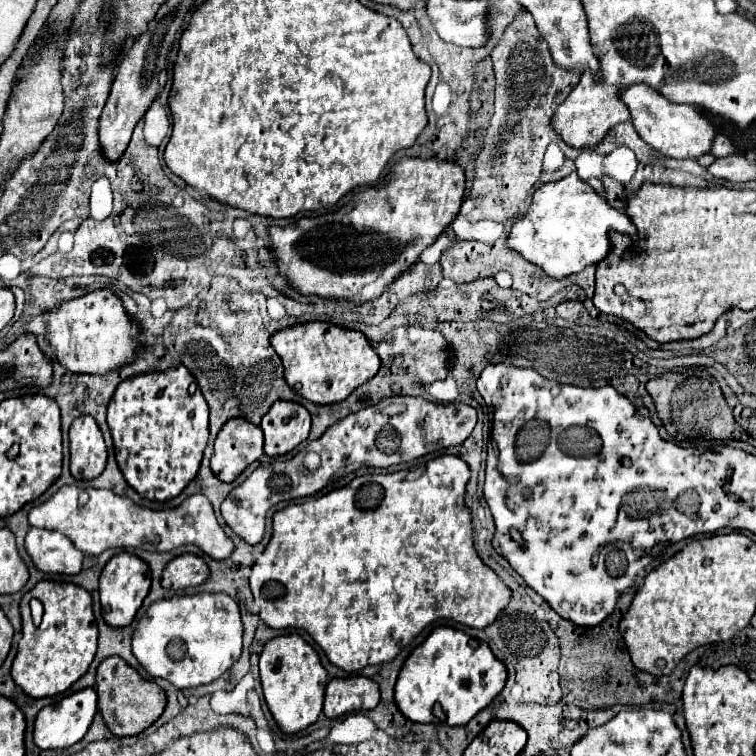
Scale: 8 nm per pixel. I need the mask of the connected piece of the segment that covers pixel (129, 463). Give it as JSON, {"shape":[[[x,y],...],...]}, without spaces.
{"shape":[[[187,367],[123,381],[107,407],[117,465],[125,481],[149,501],[175,499],[197,475],[209,441],[209,407]]]}

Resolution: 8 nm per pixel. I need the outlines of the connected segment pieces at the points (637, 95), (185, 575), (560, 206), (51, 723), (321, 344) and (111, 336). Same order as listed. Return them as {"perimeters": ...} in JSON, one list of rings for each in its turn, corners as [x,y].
{"perimeters":[[[[643,83],[629,85],[627,89],[623,89],[619,93],[619,99],[627,105],[631,123],[633,123],[637,135],[653,149],[657,149],[663,155],[673,157],[673,159],[697,159],[699,155],[709,153],[711,141],[715,137],[715,129],[697,111],[697,107],[673,103],[665,95],[661,95],[659,91],[651,89],[649,85],[643,85]]],[[[185,553],[167,563],[161,585],[163,585],[163,589],[181,591],[187,587],[197,587],[197,585],[205,583],[207,579],[209,579],[207,563],[197,555]]],[[[571,173],[561,181],[541,185],[533,193],[531,207],[523,219],[515,221],[507,245],[539,265],[549,277],[563,279],[605,259],[613,247],[611,233],[629,235],[629,249],[637,249],[637,229],[633,227],[631,217],[613,209],[601,193],[581,181],[577,173]]],[[[93,687],[67,695],[57,705],[43,707],[35,719],[35,729],[33,729],[35,745],[41,749],[69,749],[71,745],[75,745],[85,737],[95,711],[97,711],[97,693]]],[[[303,323],[277,331],[271,345],[283,361],[287,385],[311,403],[339,403],[347,399],[357,387],[373,379],[381,367],[379,355],[369,345],[361,331],[341,329],[329,323]]],[[[111,289],[91,291],[79,299],[63,303],[51,311],[47,339],[55,347],[57,359],[73,373],[105,375],[133,363],[143,349],[143,329],[125,311],[121,299]]]]}

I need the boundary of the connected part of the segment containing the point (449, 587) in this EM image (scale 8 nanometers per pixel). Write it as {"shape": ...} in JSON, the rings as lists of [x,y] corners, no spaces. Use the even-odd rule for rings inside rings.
{"shape":[[[441,455],[433,461],[429,461],[423,467],[423,473],[419,477],[413,475],[413,469],[409,471],[397,471],[397,473],[387,473],[387,475],[361,475],[355,477],[349,485],[339,487],[335,491],[329,491],[327,495],[319,499],[311,499],[301,505],[289,505],[273,515],[273,537],[267,545],[267,549],[259,555],[251,569],[251,591],[255,597],[255,603],[259,607],[259,617],[265,621],[265,625],[273,629],[305,629],[325,651],[329,661],[347,671],[355,673],[365,669],[367,665],[383,665],[399,655],[401,649],[405,649],[423,629],[425,625],[437,621],[437,619],[453,619],[457,623],[463,623],[467,627],[475,629],[485,629],[495,621],[495,617],[509,605],[511,591],[509,587],[495,575],[493,569],[489,569],[479,555],[475,553],[473,547],[473,519],[471,511],[465,505],[465,491],[467,491],[467,481],[469,481],[469,465],[455,457],[455,455]]]}

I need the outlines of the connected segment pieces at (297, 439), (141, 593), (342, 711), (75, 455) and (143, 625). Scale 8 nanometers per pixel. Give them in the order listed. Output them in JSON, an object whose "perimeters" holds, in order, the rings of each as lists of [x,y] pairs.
{"perimeters":[[[[275,401],[261,421],[265,433],[265,453],[277,457],[289,453],[309,437],[311,415],[293,401]]],[[[119,553],[103,567],[103,573],[99,579],[99,595],[101,595],[103,619],[109,627],[127,627],[135,619],[135,615],[137,615],[139,607],[143,605],[143,599],[151,587],[147,569],[149,567],[131,553]]],[[[367,677],[331,679],[325,691],[323,713],[329,719],[343,717],[355,711],[375,709],[379,703],[379,685]]],[[[85,415],[73,421],[69,429],[69,449],[71,475],[77,481],[91,481],[103,473],[107,463],[107,447],[93,417]]],[[[195,593],[161,599],[145,611],[133,633],[133,655],[139,665],[151,677],[165,679],[179,691],[209,685],[219,679],[239,659],[241,647],[243,623],[239,605],[225,593]]]]}

